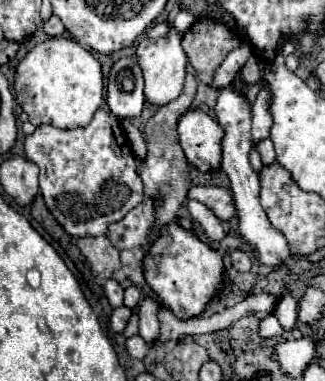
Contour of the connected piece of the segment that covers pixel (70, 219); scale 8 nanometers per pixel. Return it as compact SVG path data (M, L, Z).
M99 109L91 123L81 129L61 131L51 125L37 127L31 135L25 137L25 157L39 167L39 187L47 209L57 219L57 223L75 239L107 235L111 223L121 221L133 207L143 201L143 183L137 175L135 157L131 153L127 135L119 119L115 119L105 109Z

